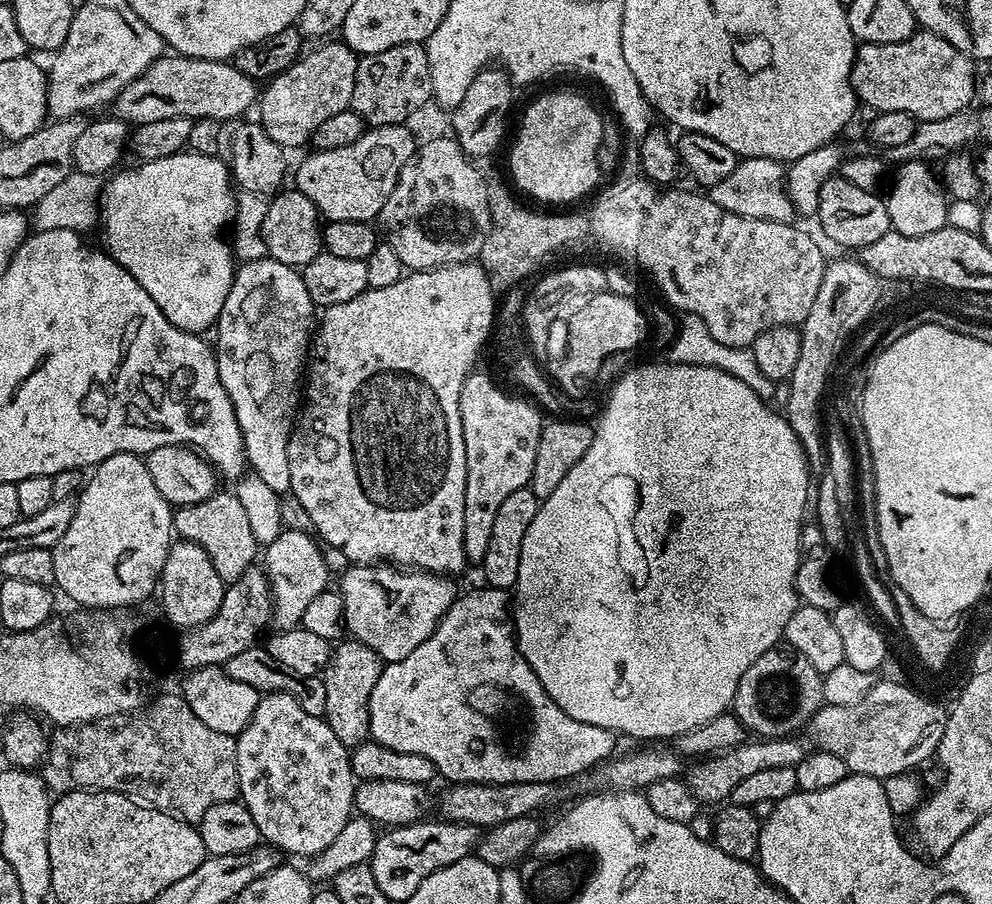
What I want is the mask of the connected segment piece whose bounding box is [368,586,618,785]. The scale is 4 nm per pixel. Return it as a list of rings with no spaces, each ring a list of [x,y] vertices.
[[[479,586],[473,592],[457,595],[456,600],[450,606],[450,610],[446,610],[446,614],[441,618],[440,624],[432,631],[430,638],[426,638],[426,642],[422,642],[422,646],[418,646],[418,650],[414,650],[411,654],[406,654],[406,658],[402,658],[393,664],[385,663],[381,667],[378,674],[378,680],[374,682],[374,690],[370,690],[370,702],[368,703],[368,735],[375,740],[377,744],[382,746],[390,746],[390,750],[402,750],[402,754],[422,754],[426,758],[430,758],[430,762],[434,762],[437,773],[441,777],[445,776],[445,781],[455,782],[458,784],[517,784],[518,782],[542,782],[543,784],[555,785],[556,780],[568,780],[571,776],[580,776],[583,772],[588,772],[592,767],[603,765],[617,751],[616,740],[617,733],[606,730],[602,726],[590,726],[590,722],[578,722],[578,718],[570,718],[570,714],[566,714],[566,710],[562,710],[558,706],[558,702],[554,702],[554,698],[550,698],[550,694],[546,694],[546,690],[542,686],[542,682],[538,682],[538,674],[534,674],[534,670],[530,666],[530,662],[526,662],[526,658],[522,658],[520,648],[516,645],[516,634],[510,620],[510,596],[505,589],[489,588],[487,586]]]

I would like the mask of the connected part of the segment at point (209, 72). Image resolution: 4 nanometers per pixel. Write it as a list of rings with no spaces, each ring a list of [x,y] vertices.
[[[165,54],[119,92],[118,98],[112,103],[112,112],[117,119],[127,121],[130,126],[176,117],[230,122],[251,105],[253,107],[257,98],[257,83],[229,61]]]

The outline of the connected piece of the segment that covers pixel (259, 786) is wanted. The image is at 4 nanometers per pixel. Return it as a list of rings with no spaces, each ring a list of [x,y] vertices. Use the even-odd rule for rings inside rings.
[[[288,692],[261,695],[254,718],[236,737],[236,765],[240,783],[239,799],[250,810],[261,837],[281,853],[311,858],[322,854],[354,815],[357,781],[352,774],[350,750],[330,730],[323,716],[306,714]]]

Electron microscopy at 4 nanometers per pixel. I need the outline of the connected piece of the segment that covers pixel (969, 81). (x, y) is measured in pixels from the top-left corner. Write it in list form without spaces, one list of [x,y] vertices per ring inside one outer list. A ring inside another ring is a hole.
[[[918,30],[906,42],[890,42],[889,44],[860,44],[856,50],[856,58],[852,67],[852,88],[856,91],[856,99],[861,105],[873,108],[873,113],[905,112],[917,122],[950,118],[950,114],[958,114],[969,107],[968,104],[976,96],[976,68],[971,56],[962,50],[950,46],[946,38],[934,35],[927,30]]]

